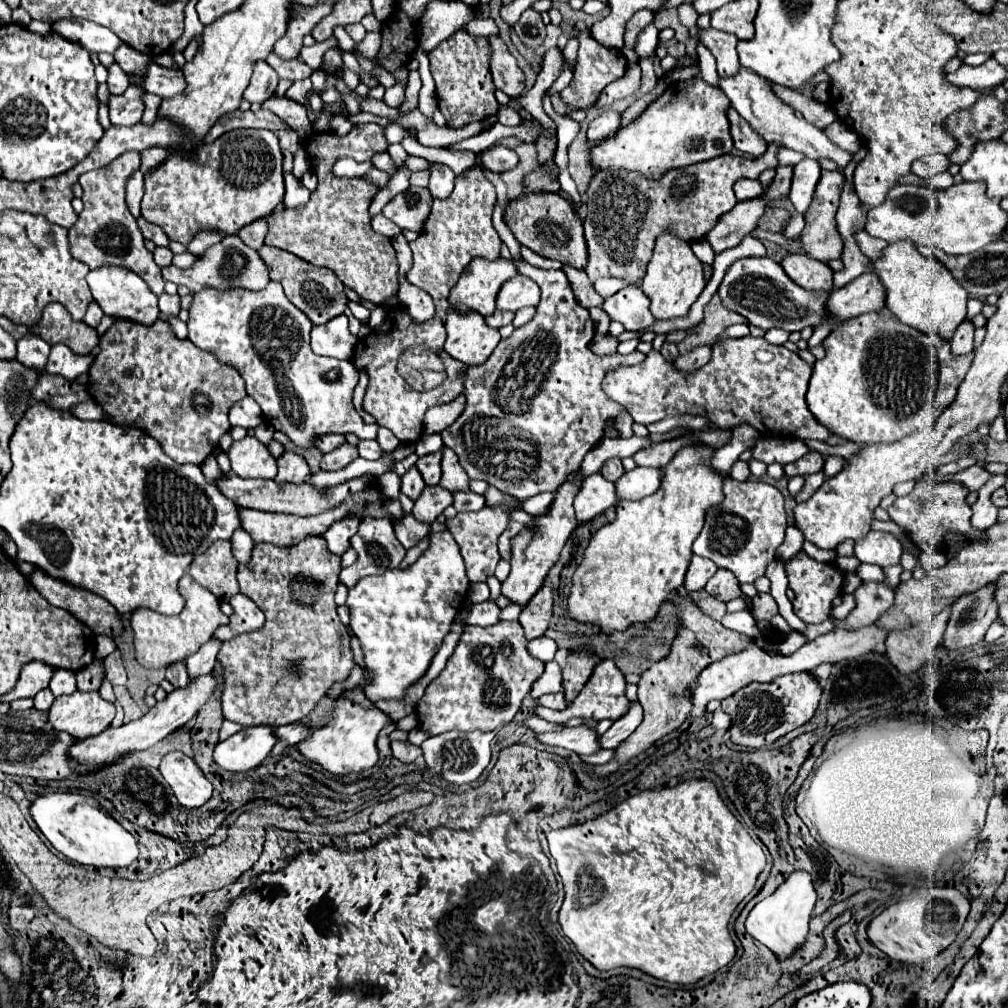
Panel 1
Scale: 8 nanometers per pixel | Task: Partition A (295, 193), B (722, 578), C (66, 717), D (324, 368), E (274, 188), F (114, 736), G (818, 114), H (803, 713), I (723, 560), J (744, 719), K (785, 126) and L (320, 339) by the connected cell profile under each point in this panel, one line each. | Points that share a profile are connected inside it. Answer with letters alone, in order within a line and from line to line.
A
B
C
D
E
F
G
H J
I
K
L

